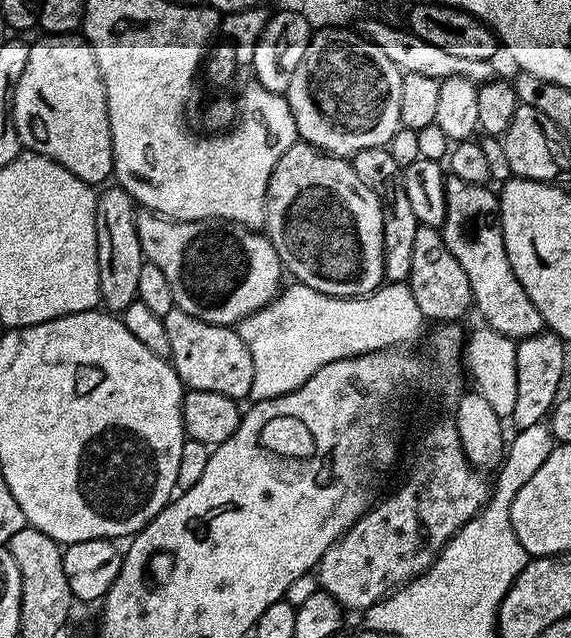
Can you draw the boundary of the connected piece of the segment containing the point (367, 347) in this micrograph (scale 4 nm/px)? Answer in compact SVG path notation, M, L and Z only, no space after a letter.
M299 282L289 285L275 300L241 320L238 325L242 342L246 342L254 362L254 382L250 393L253 401L278 398L298 390L298 386L302 386L330 362L338 362L348 356L361 356L367 352L396 350L404 346L400 344L412 344L426 327L422 310L418 310L418 302L414 302L414 294L404 282L385 283L369 296L327 296Z

